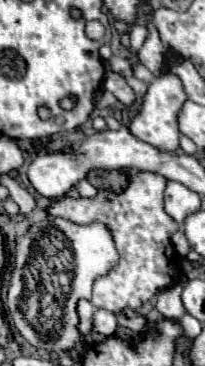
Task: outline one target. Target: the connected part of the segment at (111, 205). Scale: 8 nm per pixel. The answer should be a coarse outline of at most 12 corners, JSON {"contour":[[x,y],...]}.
{"contour":[[122,169],[128,187],[62,197],[50,217],[102,223],[120,253],[92,305],[138,309],[180,277],[168,179]]}

